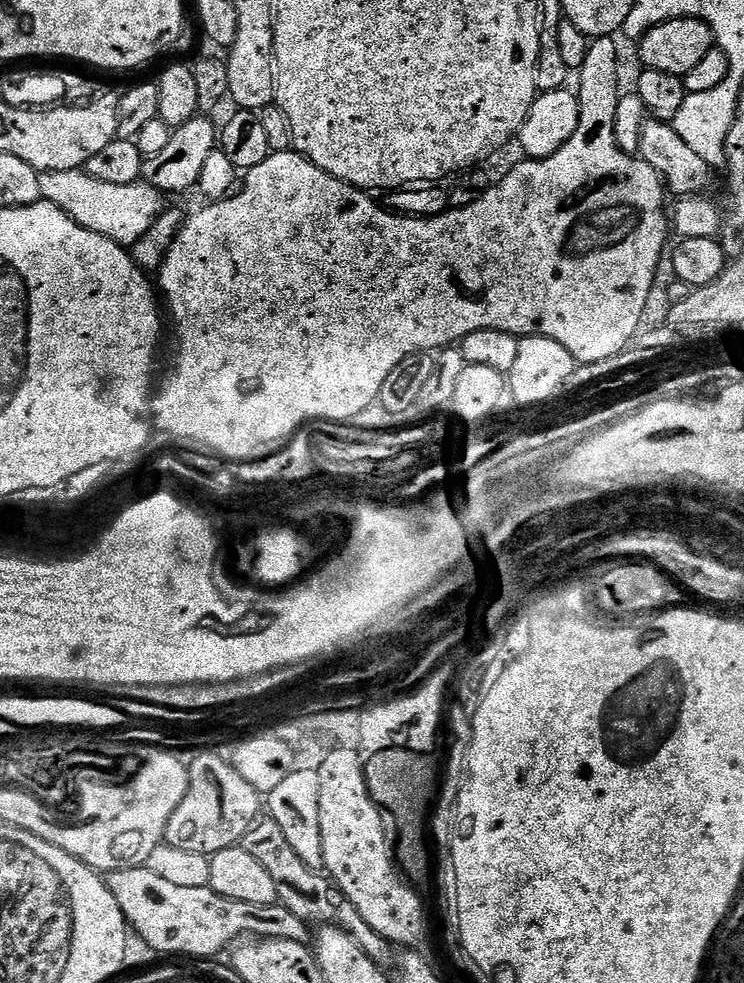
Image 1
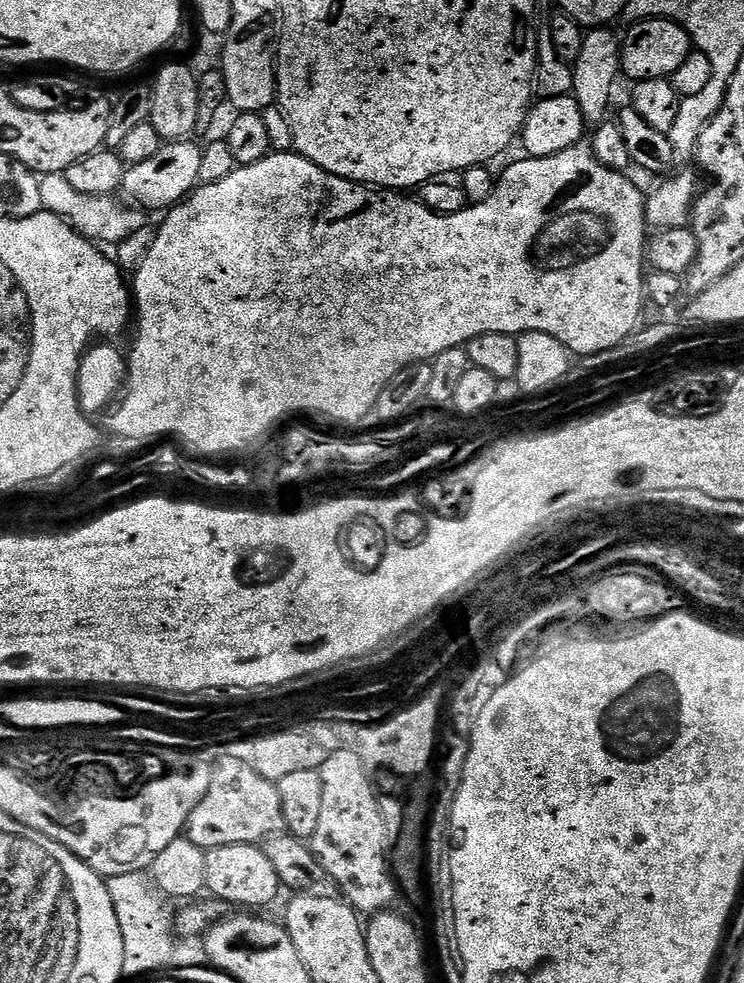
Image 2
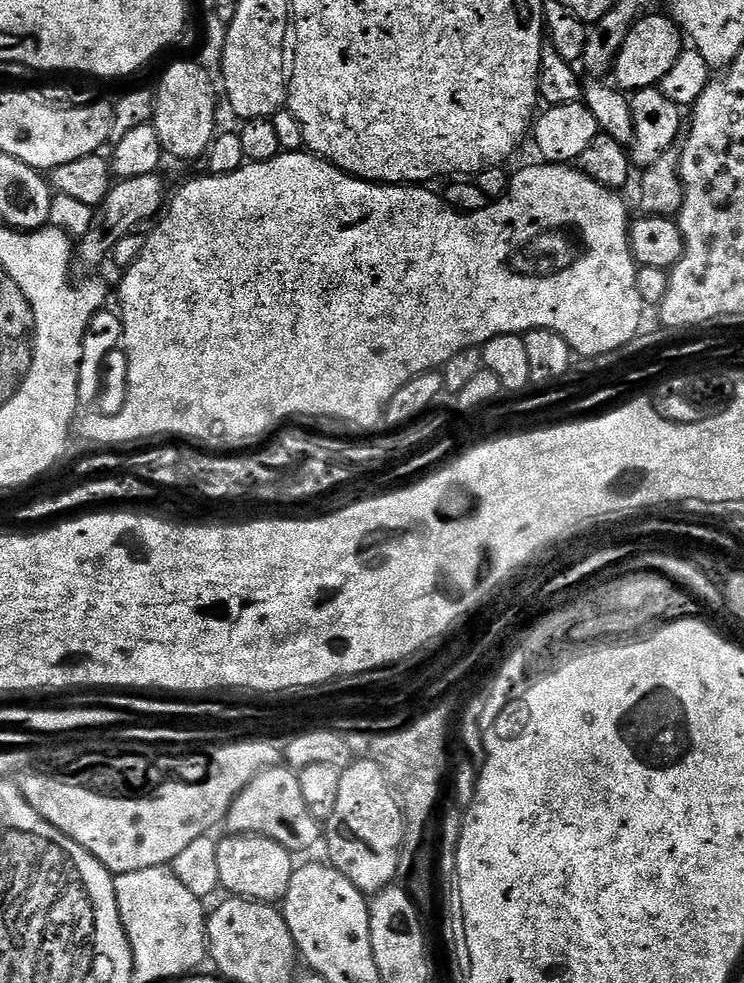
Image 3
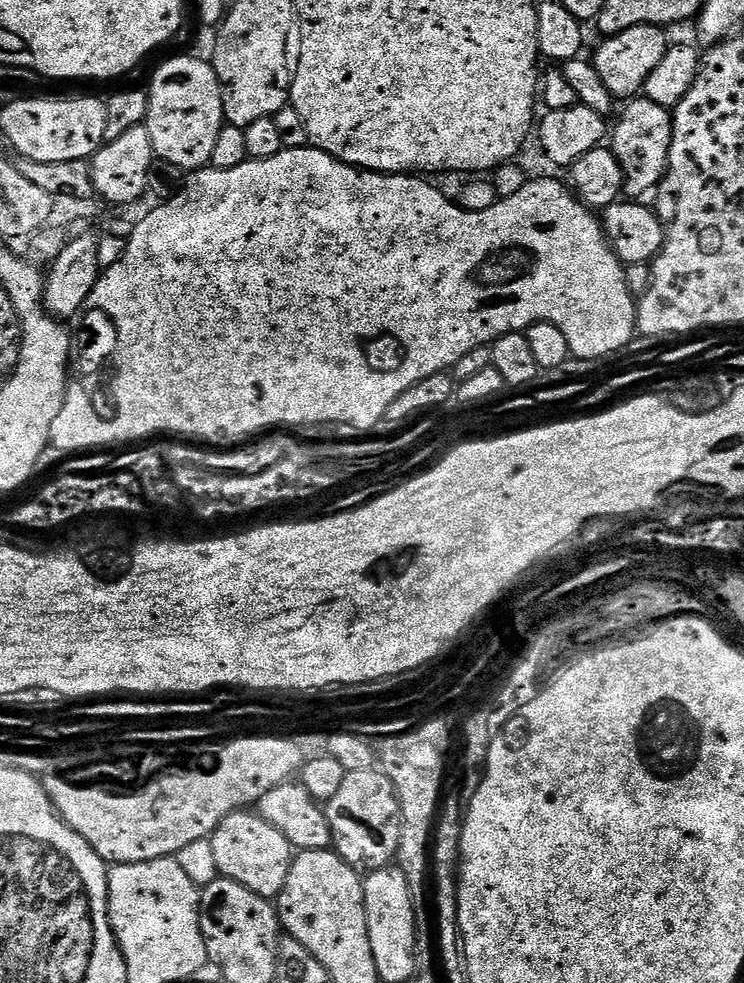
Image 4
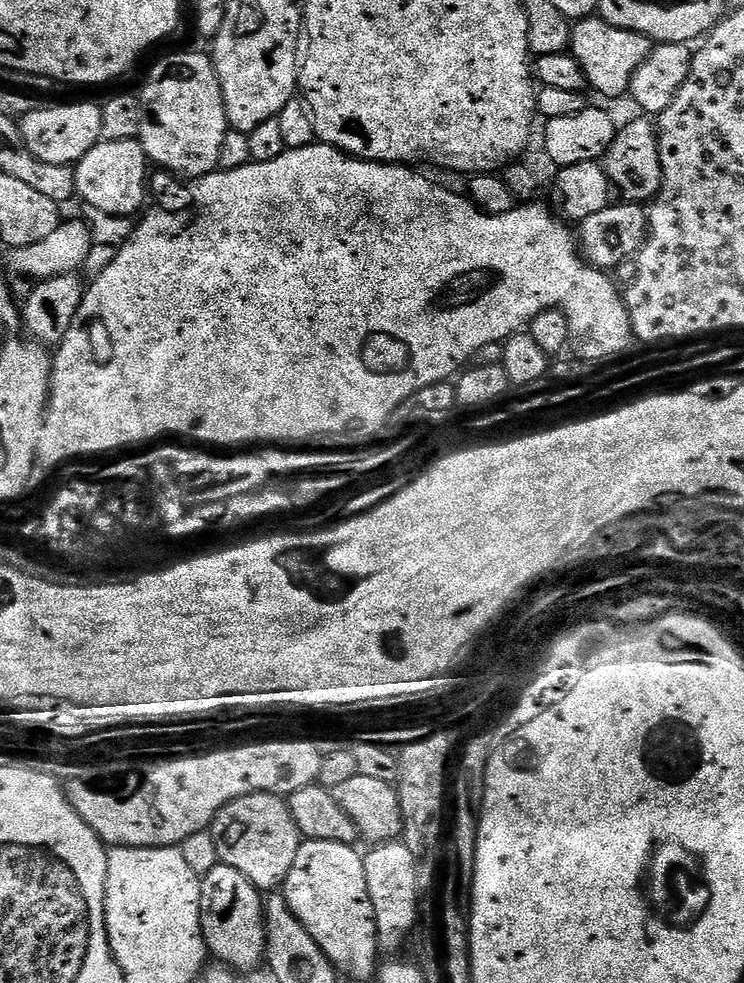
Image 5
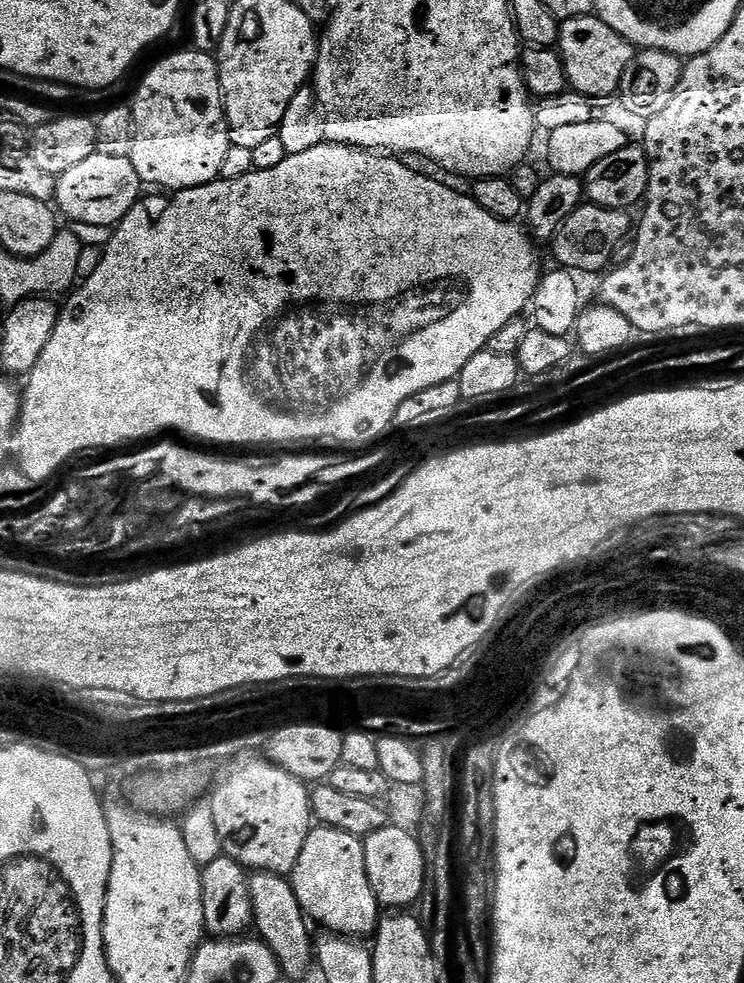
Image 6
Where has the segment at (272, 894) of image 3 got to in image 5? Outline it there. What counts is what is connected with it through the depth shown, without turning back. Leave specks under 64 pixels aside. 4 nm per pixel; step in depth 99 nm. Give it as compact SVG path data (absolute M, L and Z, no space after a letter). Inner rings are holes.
M252 792L248 796L240 796L232 800L212 821L210 831L214 838L214 846L218 850L220 863L234 866L238 874L244 875L255 888L261 890L267 890L267 888L276 890L283 885L284 879L290 874L290 866L294 866L294 858L302 843L292 811L288 809L287 803L281 797L271 792Z

